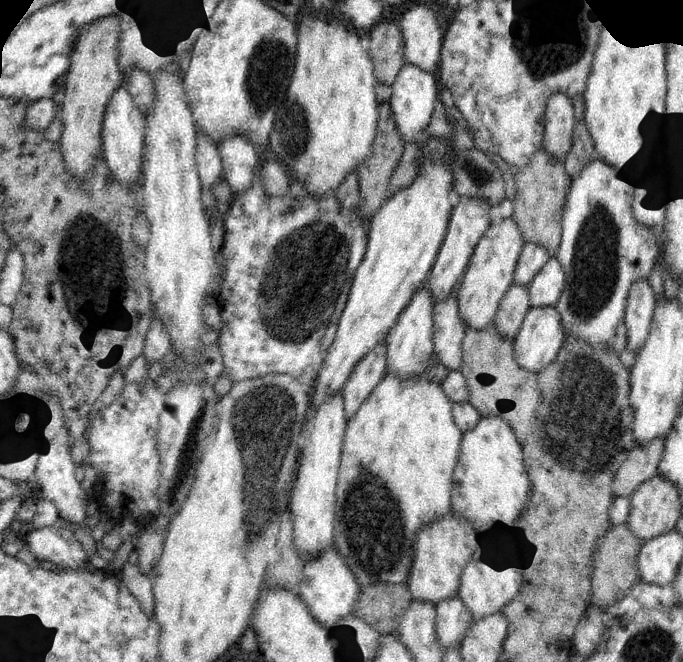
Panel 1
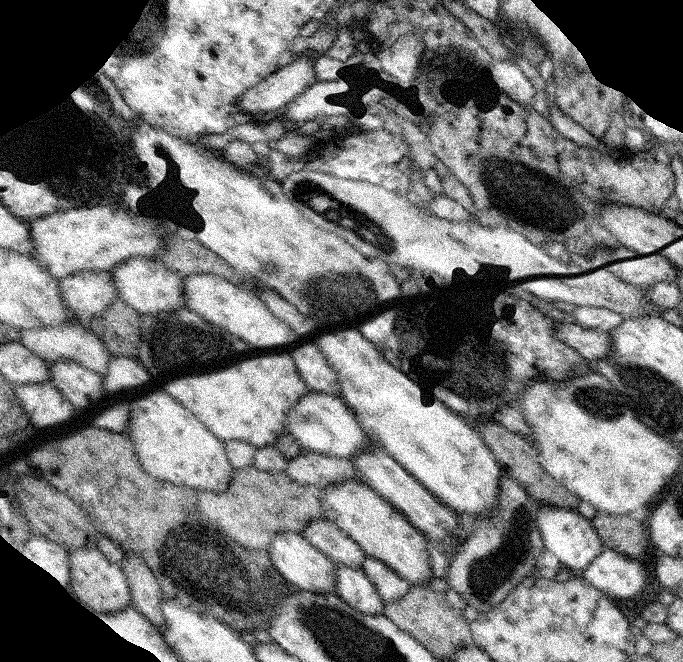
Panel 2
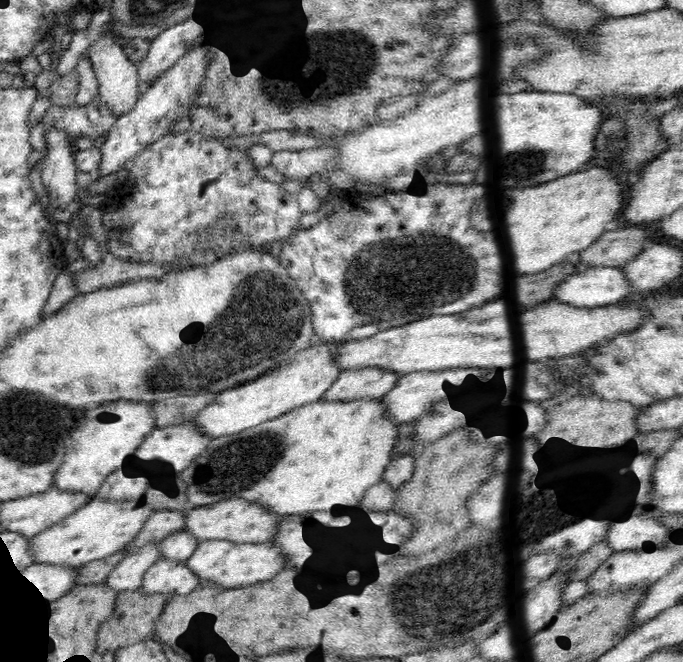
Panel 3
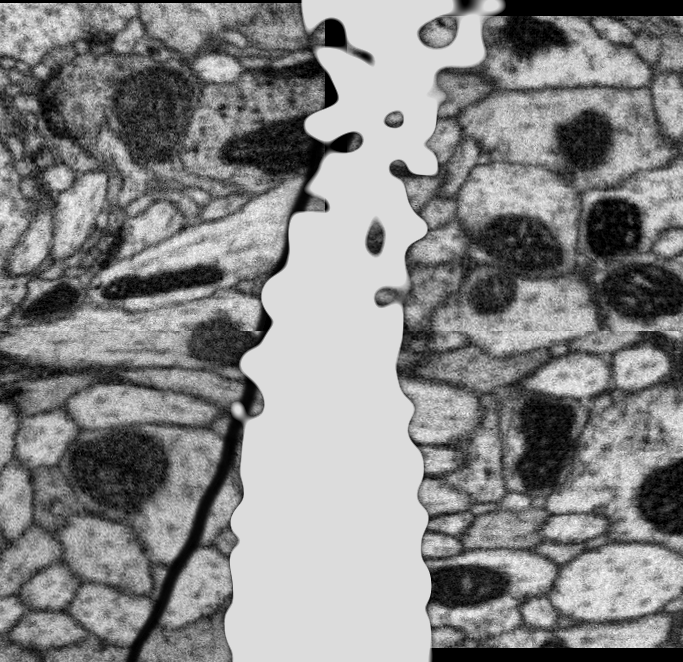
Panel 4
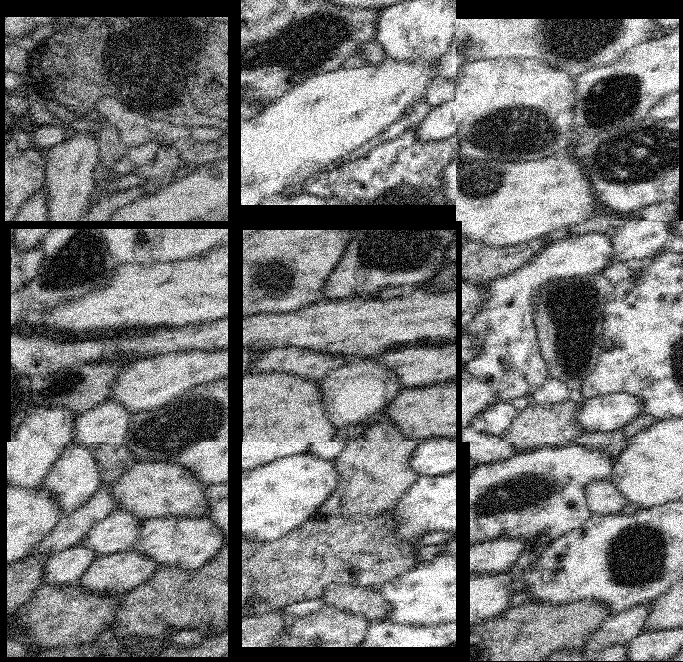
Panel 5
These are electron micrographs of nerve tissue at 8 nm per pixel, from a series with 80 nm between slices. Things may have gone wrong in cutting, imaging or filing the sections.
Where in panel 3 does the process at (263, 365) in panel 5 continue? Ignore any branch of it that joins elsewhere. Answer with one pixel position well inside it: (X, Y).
(354, 383)

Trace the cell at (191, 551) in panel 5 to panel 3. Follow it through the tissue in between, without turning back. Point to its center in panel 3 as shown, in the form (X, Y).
(232, 564)

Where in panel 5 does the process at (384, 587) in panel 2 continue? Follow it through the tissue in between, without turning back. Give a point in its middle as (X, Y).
(495, 422)

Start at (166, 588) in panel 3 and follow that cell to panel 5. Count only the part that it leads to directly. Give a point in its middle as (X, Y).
(116, 573)

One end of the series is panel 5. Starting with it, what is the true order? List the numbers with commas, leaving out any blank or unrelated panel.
5, 4, 2, 1, 3

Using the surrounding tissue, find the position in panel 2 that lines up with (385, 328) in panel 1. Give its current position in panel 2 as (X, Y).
(366, 409)

